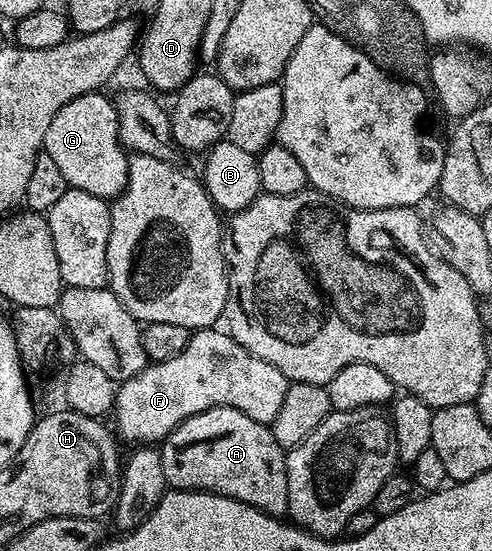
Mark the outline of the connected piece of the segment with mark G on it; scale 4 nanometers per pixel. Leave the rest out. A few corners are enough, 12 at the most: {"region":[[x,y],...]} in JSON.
{"region":[[115,101],[60,106],[44,151],[69,187],[110,202],[130,156]]}

